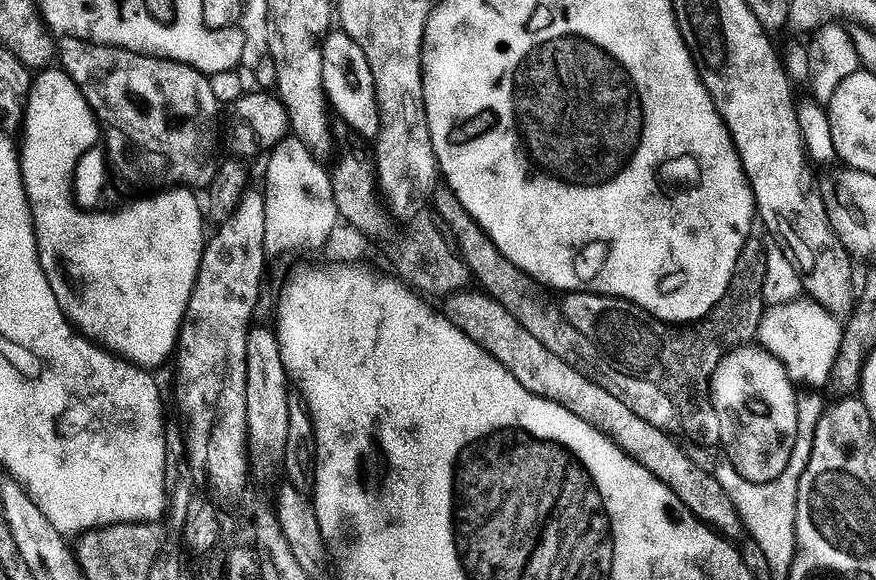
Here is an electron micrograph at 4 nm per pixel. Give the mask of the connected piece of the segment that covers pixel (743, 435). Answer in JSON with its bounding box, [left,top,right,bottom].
[712,346,798,484]

